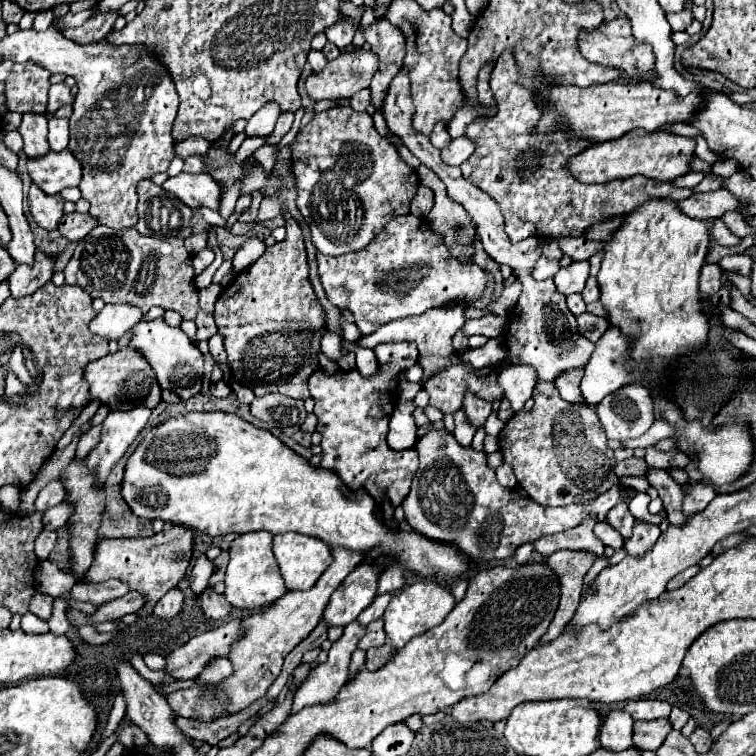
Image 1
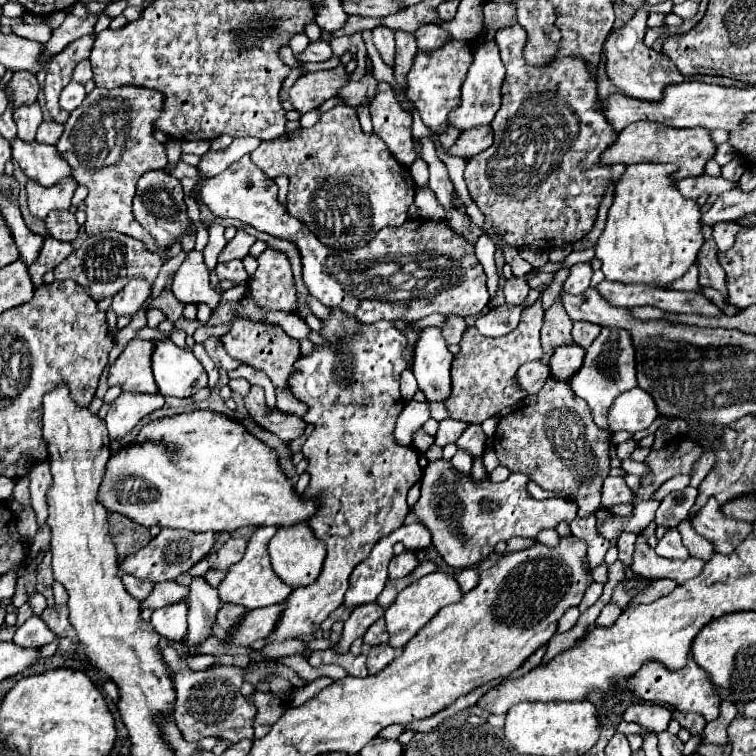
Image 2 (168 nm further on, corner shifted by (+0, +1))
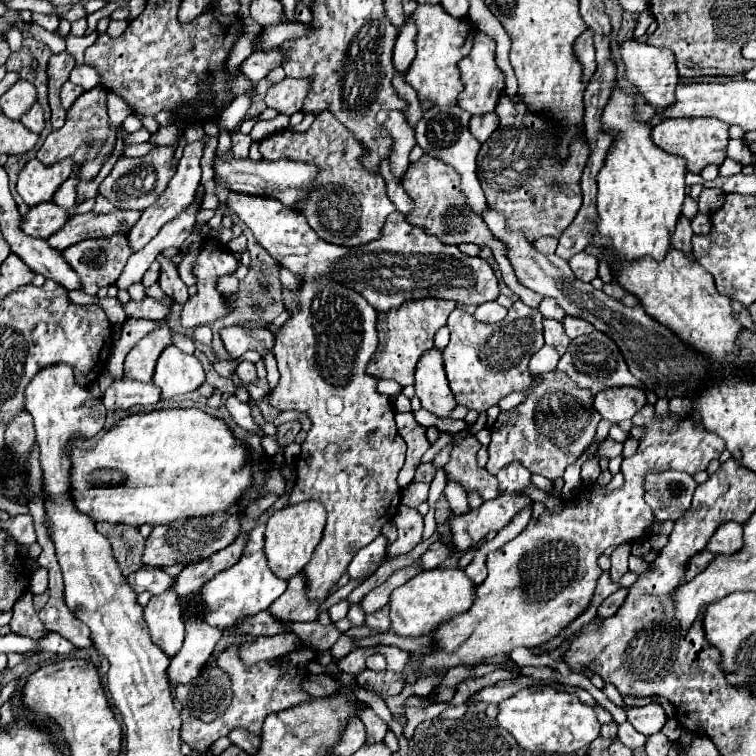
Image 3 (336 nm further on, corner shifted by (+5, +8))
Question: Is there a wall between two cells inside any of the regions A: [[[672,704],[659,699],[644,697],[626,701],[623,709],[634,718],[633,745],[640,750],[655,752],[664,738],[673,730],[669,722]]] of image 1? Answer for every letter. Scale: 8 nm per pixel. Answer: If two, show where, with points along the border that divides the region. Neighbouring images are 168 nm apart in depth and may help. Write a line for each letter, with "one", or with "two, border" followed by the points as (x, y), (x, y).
A: two, border (667, 717), (661, 716), (652, 720), (634, 721)

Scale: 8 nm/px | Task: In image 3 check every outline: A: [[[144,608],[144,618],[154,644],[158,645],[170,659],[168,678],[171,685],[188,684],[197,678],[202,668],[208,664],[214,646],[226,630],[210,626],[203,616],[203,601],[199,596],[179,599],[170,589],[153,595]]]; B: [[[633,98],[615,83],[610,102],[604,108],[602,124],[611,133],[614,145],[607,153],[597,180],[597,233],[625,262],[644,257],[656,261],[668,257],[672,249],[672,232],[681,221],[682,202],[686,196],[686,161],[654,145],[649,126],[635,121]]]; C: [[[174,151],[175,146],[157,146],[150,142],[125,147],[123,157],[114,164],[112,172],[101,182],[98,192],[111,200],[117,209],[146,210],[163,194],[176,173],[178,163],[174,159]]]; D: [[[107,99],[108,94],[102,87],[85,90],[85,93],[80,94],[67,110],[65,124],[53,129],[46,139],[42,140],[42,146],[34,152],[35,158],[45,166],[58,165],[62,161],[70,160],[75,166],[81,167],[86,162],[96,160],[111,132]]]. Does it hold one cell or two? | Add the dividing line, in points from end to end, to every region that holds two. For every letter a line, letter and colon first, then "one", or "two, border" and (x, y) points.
A: two, border (181, 599), (184, 638), (179, 649), (171, 658)
B: one
C: two, border (157, 147), (139, 157), (123, 157)
D: one

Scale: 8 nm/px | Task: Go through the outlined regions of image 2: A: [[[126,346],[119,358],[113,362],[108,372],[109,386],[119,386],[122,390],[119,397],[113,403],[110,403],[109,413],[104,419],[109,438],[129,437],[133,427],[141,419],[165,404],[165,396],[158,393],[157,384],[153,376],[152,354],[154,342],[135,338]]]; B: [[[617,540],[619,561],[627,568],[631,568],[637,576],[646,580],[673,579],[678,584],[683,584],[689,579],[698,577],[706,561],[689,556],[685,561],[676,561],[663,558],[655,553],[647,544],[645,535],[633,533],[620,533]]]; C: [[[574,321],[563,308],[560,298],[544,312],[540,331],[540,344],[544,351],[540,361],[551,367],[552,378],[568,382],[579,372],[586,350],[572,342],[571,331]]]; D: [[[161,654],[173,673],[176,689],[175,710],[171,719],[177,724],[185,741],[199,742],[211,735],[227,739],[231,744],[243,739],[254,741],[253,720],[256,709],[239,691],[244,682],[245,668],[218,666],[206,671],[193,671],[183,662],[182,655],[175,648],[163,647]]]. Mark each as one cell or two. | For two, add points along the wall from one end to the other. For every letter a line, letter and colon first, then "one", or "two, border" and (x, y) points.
A: two, border (122, 392), (140, 392), (157, 393)
B: two, border (638, 535), (633, 547), (630, 567)
C: two, border (572, 343), (558, 346), (550, 355), (548, 363)
D: one

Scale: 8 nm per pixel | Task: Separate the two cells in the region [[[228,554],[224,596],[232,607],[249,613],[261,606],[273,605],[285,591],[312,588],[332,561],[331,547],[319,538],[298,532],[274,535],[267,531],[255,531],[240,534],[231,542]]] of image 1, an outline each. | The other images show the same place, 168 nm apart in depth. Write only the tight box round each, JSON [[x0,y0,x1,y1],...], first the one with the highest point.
[[224,531,285,613],[272,532,332,591]]

